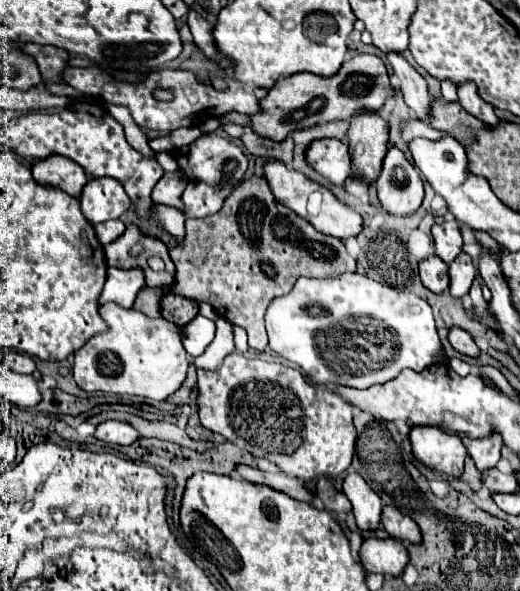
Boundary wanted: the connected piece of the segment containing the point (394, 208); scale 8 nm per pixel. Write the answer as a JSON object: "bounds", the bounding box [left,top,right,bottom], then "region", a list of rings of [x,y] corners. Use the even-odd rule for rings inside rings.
{"bounds":[375,147,423,215],"region":[[[391,147],[383,159],[383,173],[375,183],[379,201],[393,215],[411,215],[423,201],[423,181],[405,153]]]}

